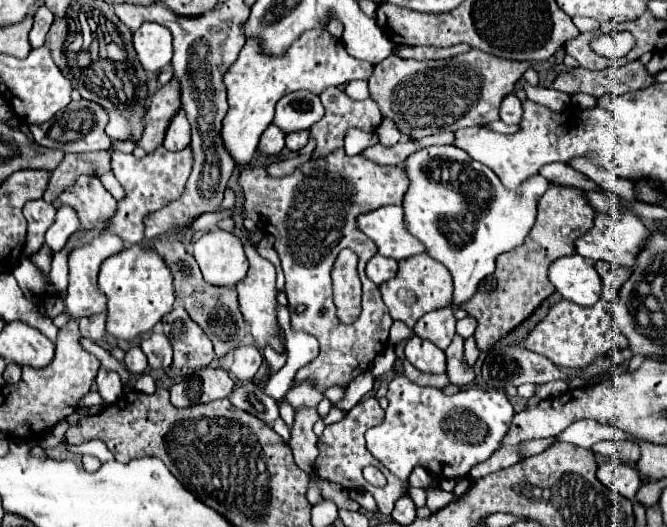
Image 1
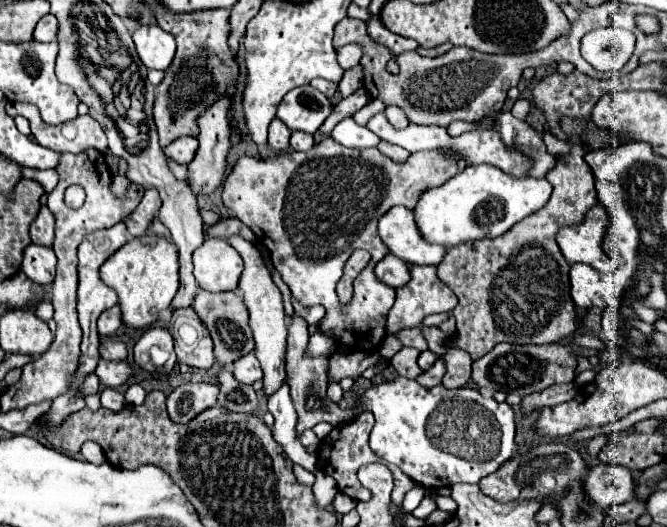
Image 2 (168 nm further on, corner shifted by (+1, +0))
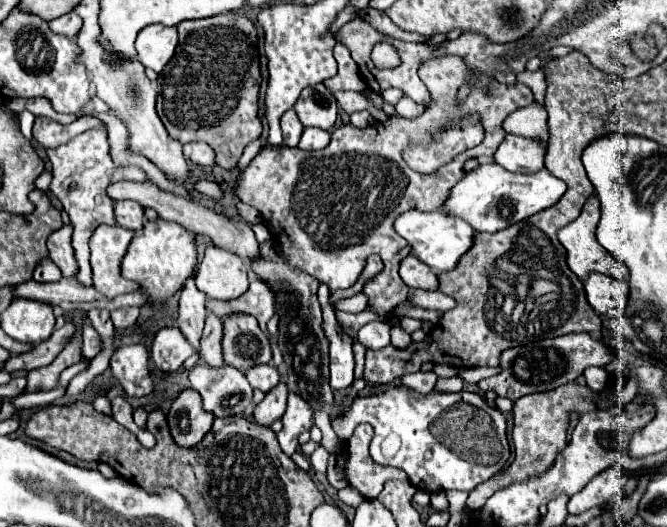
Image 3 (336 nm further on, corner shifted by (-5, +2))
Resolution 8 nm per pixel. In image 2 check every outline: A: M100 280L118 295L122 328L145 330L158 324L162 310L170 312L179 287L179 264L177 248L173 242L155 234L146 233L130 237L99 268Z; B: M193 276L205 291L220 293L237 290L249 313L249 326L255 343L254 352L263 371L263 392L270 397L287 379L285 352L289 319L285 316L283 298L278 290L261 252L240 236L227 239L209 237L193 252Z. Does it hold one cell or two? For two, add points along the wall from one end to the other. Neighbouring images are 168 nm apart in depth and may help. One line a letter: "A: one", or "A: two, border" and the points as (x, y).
A: one
B: two, border (227, 239), (227, 242), (242, 259), (243, 267), (236, 289)

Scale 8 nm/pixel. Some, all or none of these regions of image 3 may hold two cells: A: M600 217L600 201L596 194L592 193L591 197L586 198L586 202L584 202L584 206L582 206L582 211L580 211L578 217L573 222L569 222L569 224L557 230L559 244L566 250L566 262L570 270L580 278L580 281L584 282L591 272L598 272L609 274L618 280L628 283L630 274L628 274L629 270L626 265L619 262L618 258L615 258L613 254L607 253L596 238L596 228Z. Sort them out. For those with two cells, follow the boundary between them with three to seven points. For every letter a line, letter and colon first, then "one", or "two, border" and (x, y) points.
A: one

